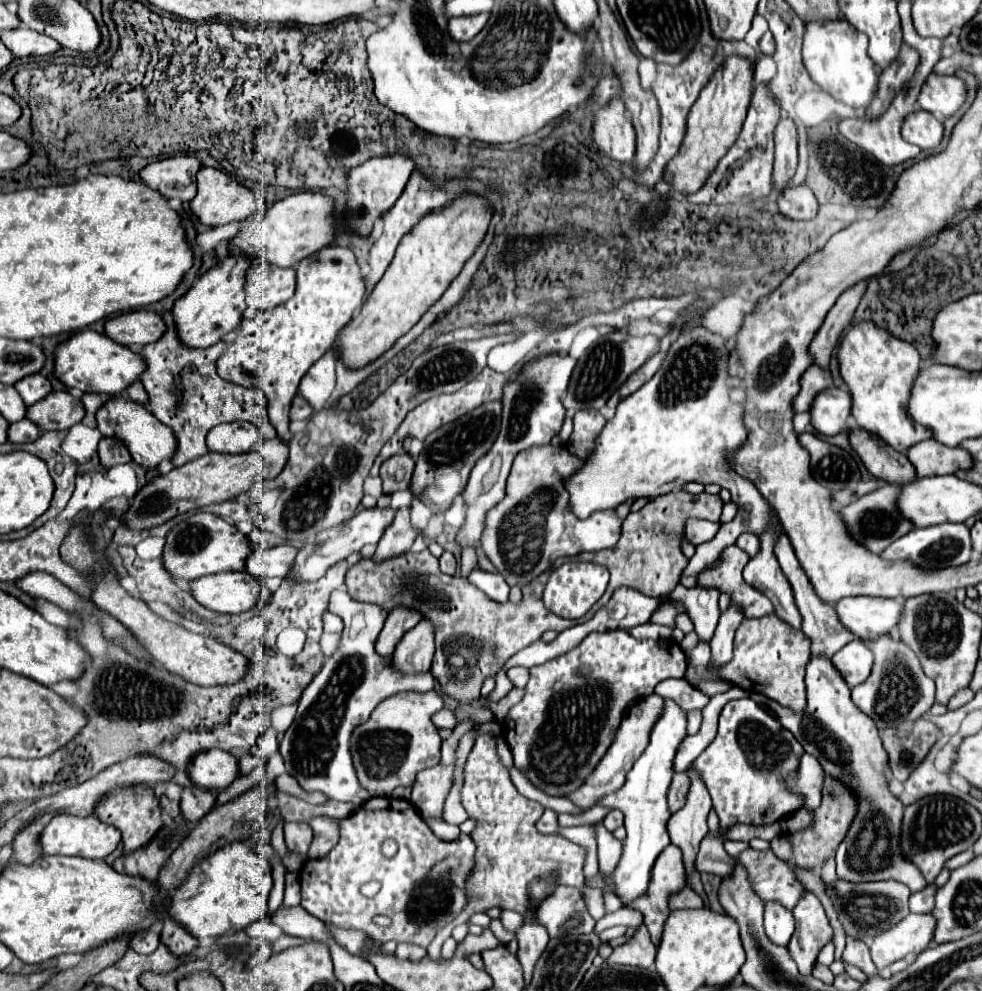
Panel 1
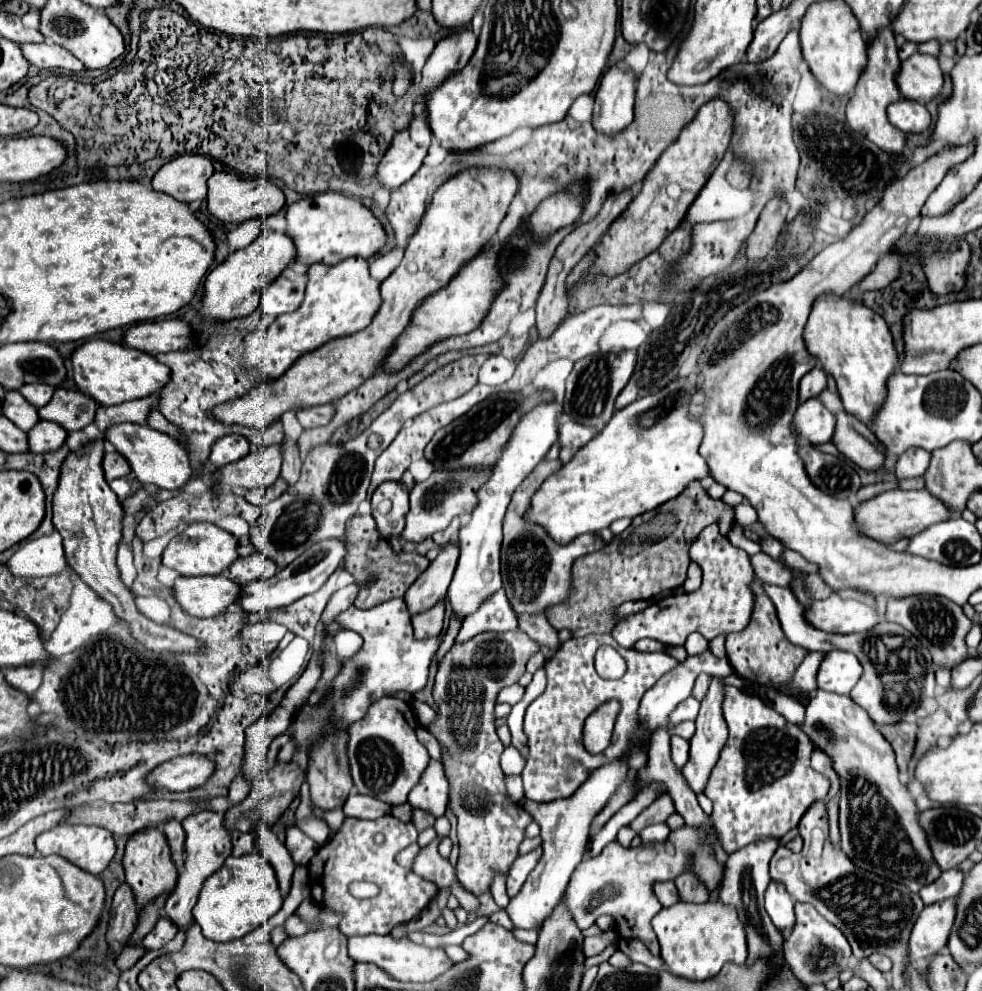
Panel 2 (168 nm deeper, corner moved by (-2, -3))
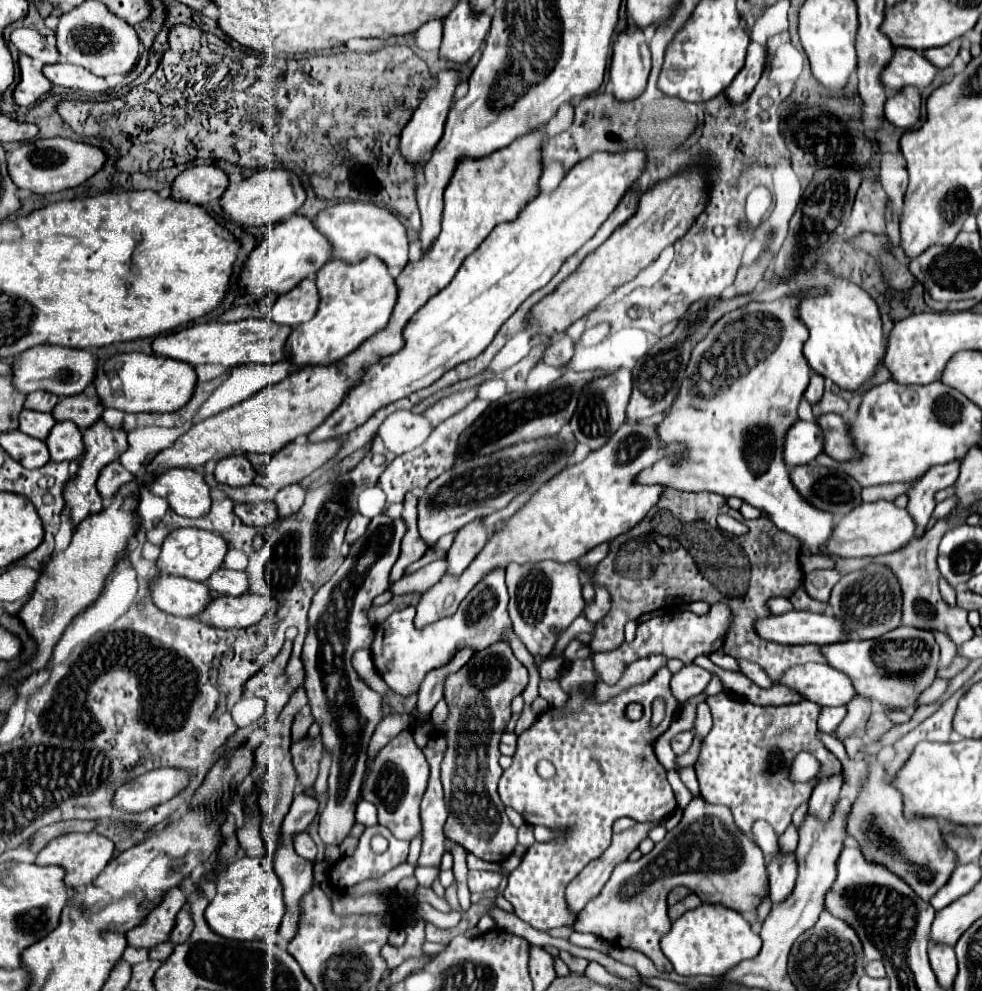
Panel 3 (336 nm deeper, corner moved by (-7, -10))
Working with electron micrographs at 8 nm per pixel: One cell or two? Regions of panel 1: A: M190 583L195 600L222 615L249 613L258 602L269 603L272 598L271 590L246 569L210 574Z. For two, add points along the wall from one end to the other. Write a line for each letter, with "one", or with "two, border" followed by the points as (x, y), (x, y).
A: one

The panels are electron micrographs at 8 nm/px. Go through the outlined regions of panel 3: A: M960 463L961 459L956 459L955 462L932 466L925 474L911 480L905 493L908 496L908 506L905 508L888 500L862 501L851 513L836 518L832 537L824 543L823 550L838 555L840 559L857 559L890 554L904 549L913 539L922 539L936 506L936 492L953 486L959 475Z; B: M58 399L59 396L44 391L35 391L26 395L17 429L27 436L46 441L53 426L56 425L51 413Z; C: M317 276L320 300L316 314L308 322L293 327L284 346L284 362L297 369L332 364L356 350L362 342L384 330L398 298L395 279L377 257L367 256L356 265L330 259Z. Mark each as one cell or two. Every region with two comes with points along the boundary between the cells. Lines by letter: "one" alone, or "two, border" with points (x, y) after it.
A: two, border (907, 506), (907, 511), (915, 521), (915, 538)
B: two, border (23, 409), (29, 408), (50, 413)
C: one

